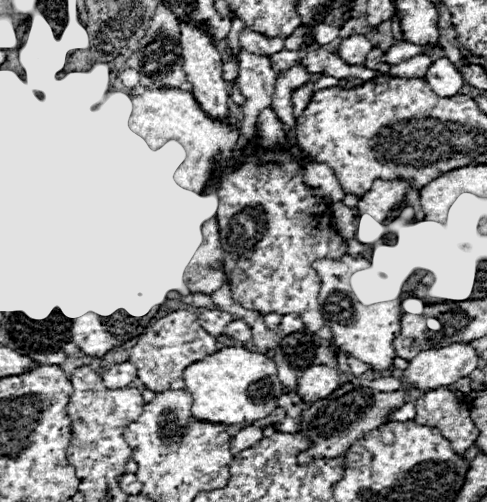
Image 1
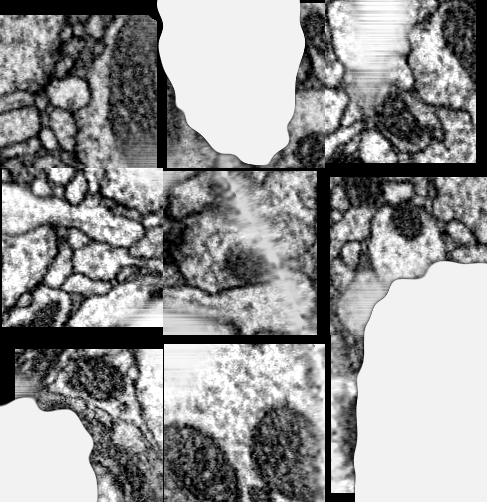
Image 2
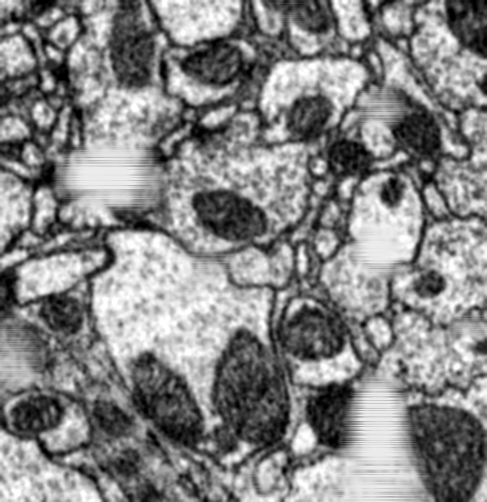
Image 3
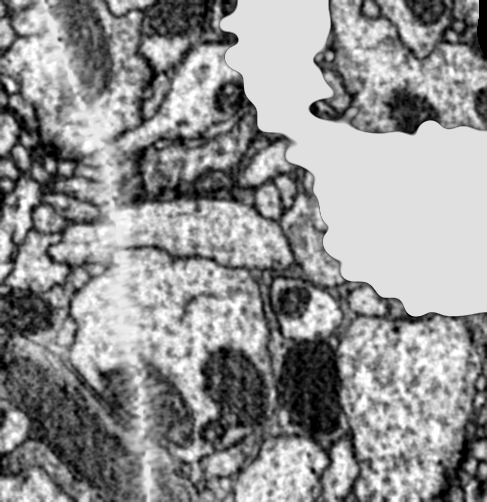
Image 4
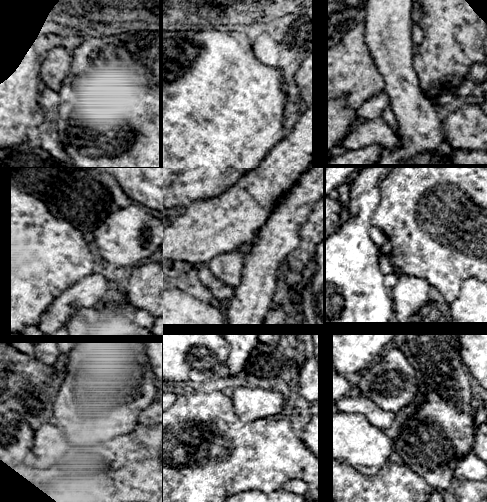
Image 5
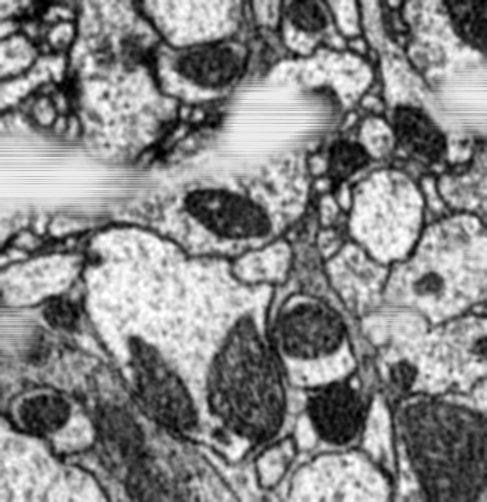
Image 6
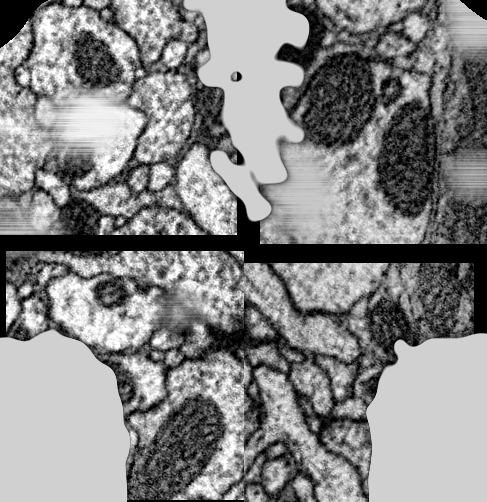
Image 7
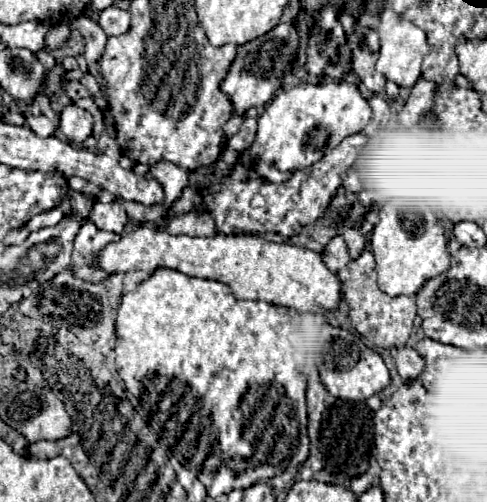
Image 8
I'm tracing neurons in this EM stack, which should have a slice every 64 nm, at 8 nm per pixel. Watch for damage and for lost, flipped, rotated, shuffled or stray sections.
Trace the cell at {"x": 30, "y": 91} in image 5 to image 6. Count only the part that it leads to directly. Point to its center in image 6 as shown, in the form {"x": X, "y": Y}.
{"x": 339, "y": 498}

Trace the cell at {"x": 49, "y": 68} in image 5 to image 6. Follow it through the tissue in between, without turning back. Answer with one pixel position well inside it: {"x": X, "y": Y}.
{"x": 272, "y": 465}

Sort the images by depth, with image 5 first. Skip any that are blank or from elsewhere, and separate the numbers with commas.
5, 4, 8, 7, 2, 1, 3, 6

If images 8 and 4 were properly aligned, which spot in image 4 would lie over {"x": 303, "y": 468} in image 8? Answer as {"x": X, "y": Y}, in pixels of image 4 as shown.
{"x": 272, "y": 418}

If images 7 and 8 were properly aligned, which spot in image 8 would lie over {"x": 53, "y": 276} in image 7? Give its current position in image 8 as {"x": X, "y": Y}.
{"x": 376, "y": 112}

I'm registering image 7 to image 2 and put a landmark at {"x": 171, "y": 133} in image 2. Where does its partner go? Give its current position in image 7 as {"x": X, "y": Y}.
{"x": 182, "y": 418}

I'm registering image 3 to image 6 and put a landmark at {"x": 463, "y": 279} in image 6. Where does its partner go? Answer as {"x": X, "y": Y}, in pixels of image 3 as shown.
{"x": 463, "y": 279}

